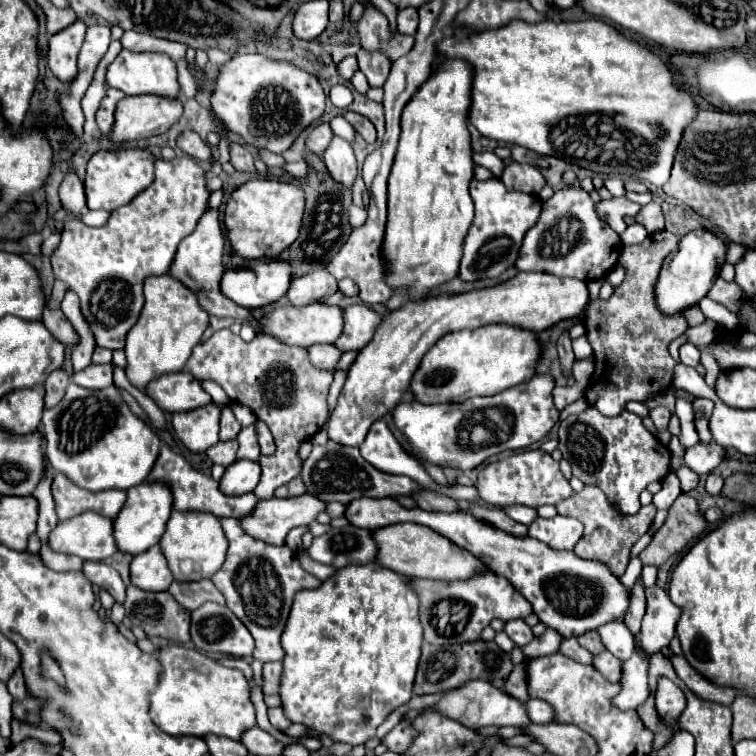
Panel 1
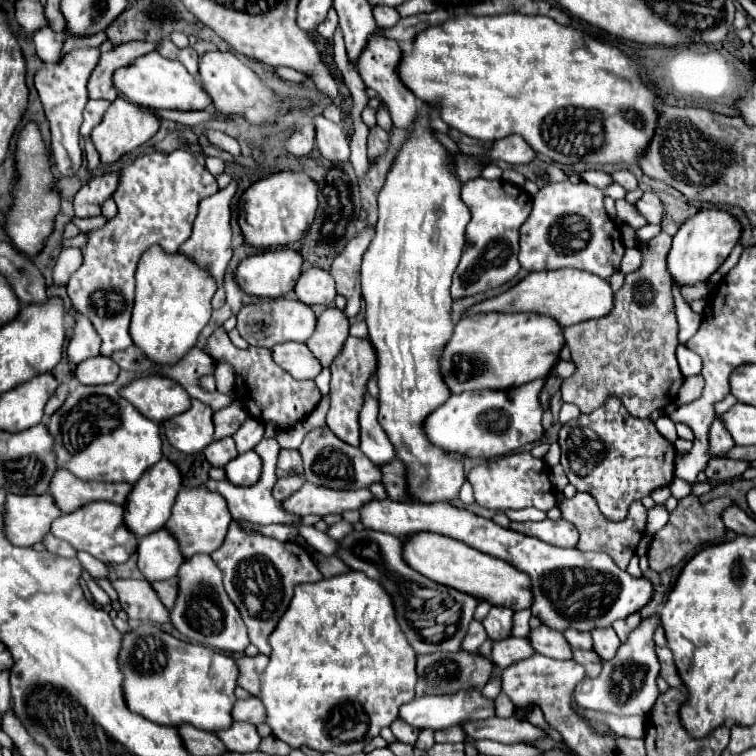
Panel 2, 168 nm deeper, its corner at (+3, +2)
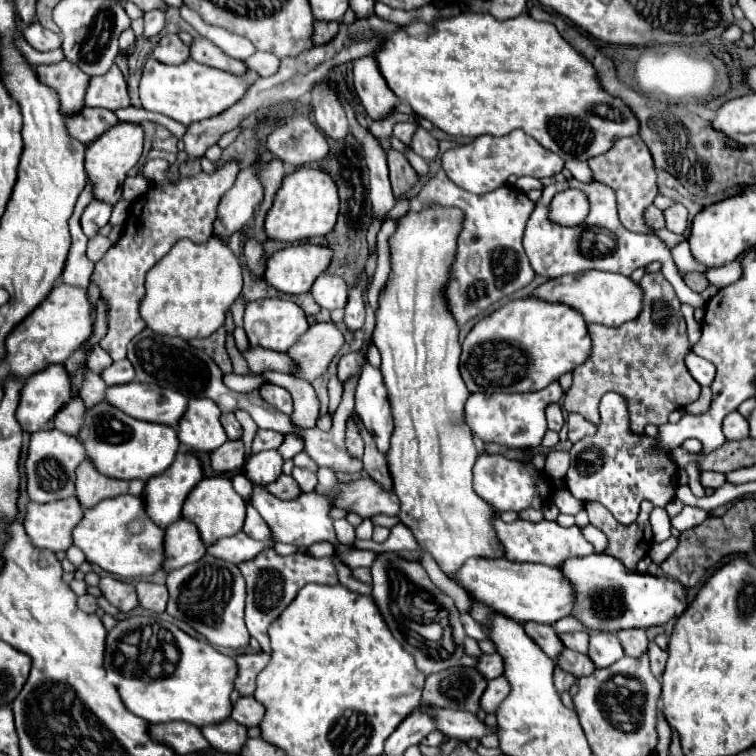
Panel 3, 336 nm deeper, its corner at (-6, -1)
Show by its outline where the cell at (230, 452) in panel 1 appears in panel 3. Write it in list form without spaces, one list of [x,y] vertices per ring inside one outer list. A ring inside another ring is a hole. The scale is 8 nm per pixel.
[[[226,441],[222,447],[210,453],[212,469],[216,473],[232,473],[234,469],[240,469],[244,461],[244,443],[238,441]]]

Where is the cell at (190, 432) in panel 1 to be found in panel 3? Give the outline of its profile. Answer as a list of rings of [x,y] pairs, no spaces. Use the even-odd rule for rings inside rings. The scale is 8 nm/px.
[[[190,399],[186,413],[178,423],[178,439],[190,451],[214,451],[224,441],[226,433],[220,425],[220,409],[210,399]]]

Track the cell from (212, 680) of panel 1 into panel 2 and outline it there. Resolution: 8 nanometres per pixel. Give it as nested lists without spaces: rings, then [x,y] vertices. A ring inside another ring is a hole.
[[[141,622],[135,626],[129,634],[123,636],[123,648],[121,648],[121,670],[125,672],[125,684],[123,692],[127,698],[129,710],[145,716],[147,720],[161,724],[161,726],[181,726],[191,724],[201,730],[219,732],[231,728],[233,720],[233,706],[237,702],[235,688],[237,688],[237,676],[239,668],[233,658],[219,654],[207,646],[181,642],[175,636],[163,632],[155,624]]]

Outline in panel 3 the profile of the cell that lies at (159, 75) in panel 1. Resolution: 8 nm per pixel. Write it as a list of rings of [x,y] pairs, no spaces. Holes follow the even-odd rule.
[[[150,57],[144,65],[140,79],[140,101],[146,111],[162,113],[182,125],[192,125],[196,121],[224,113],[228,107],[238,103],[246,91],[254,85],[260,75],[256,71],[246,71],[244,75],[232,75],[208,65],[200,65],[192,59],[180,65],[166,65]]]

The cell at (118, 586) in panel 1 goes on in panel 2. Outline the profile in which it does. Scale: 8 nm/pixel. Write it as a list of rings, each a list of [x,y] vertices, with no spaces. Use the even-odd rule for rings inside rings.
[[[77,552],[77,558],[81,562],[81,566],[93,576],[93,578],[109,578],[109,568],[107,564],[101,564],[101,560],[93,558],[87,552]]]

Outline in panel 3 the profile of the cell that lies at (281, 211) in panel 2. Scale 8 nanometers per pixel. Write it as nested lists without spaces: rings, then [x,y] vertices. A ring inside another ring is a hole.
[[[302,167],[294,173],[286,175],[278,195],[274,197],[274,205],[266,215],[266,235],[268,239],[296,243],[310,237],[320,237],[332,231],[336,225],[336,217],[340,211],[340,199],[334,179],[322,169]]]

